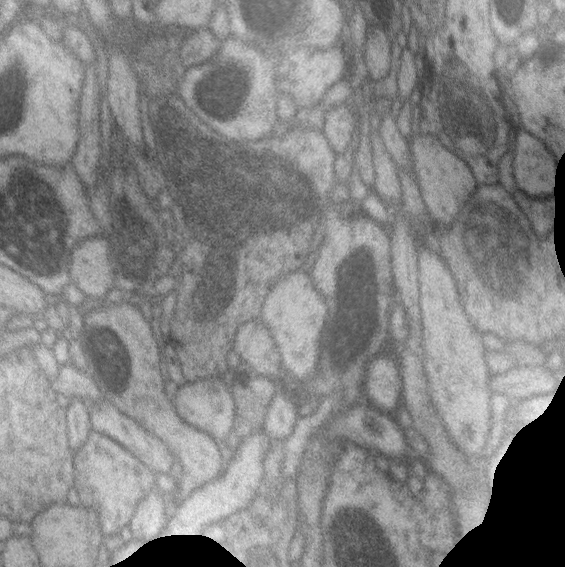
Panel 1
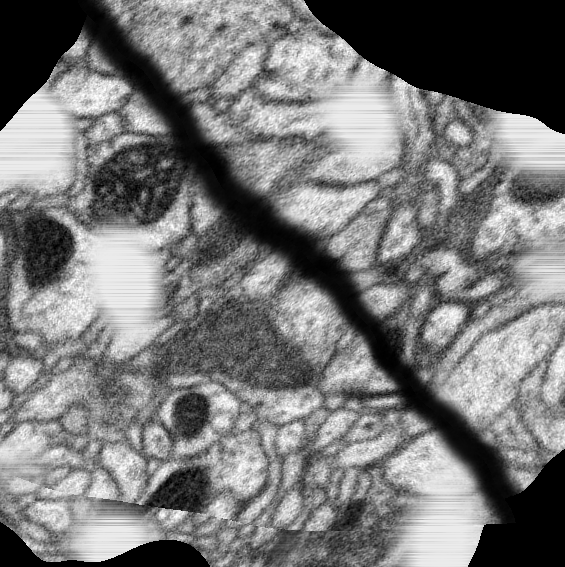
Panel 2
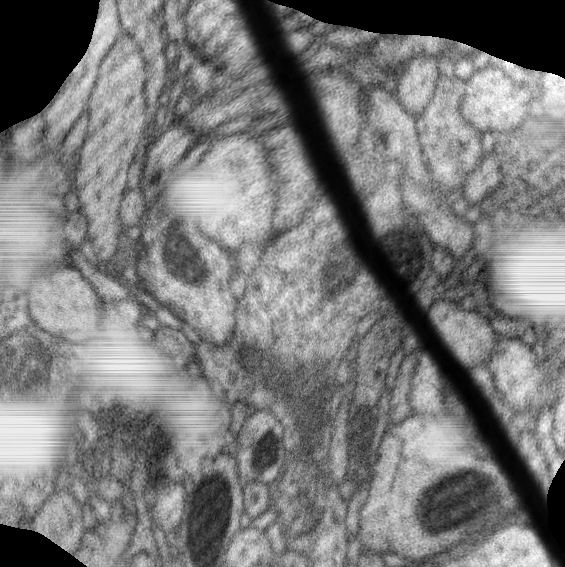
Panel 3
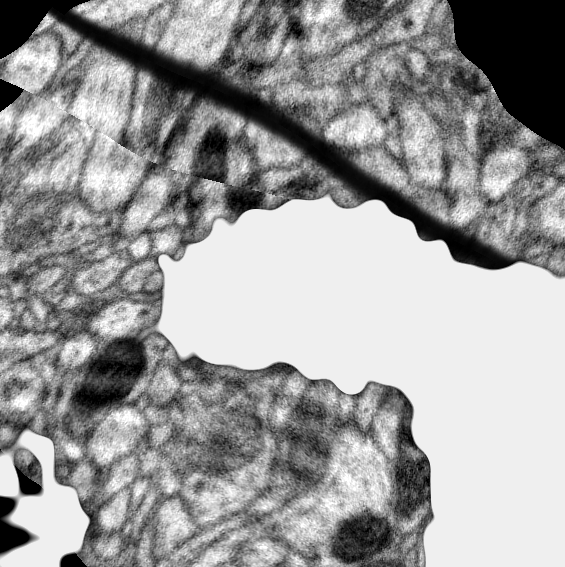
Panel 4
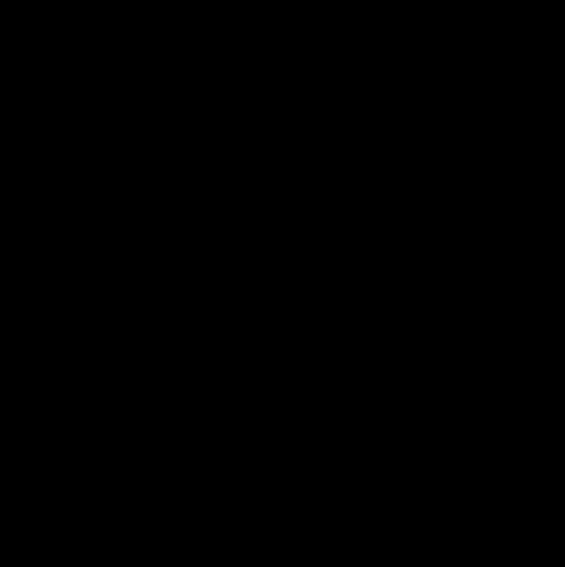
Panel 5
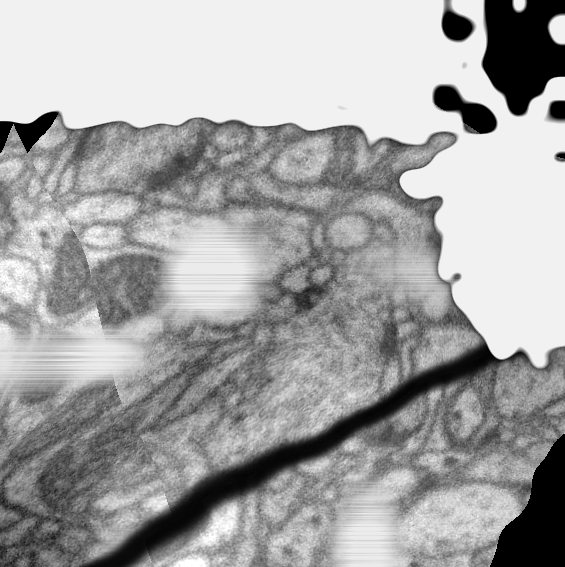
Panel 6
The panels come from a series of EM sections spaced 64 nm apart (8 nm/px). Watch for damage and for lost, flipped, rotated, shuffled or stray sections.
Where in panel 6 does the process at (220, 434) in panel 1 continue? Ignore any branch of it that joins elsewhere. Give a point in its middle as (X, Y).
(350, 231)

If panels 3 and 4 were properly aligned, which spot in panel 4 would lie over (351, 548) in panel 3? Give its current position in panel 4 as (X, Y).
(257, 515)

